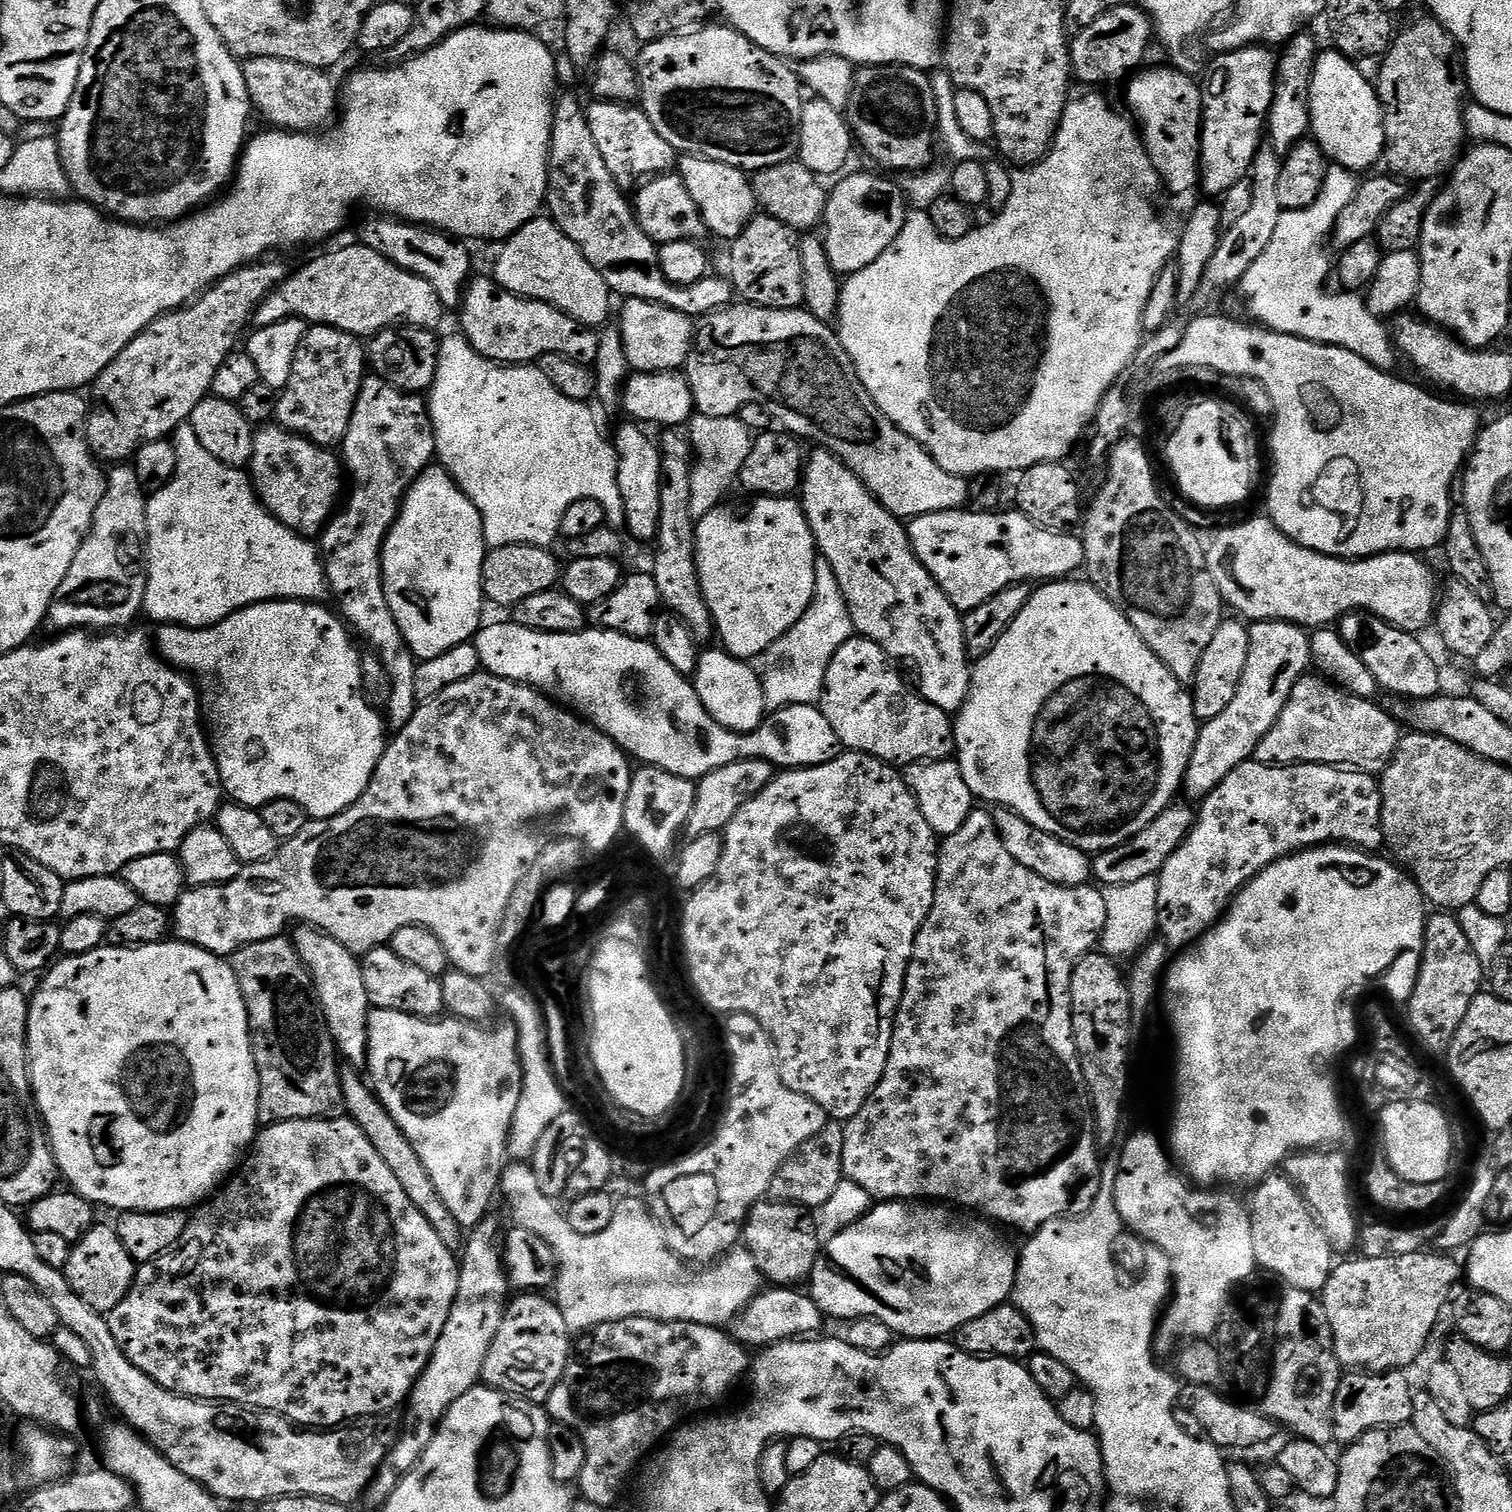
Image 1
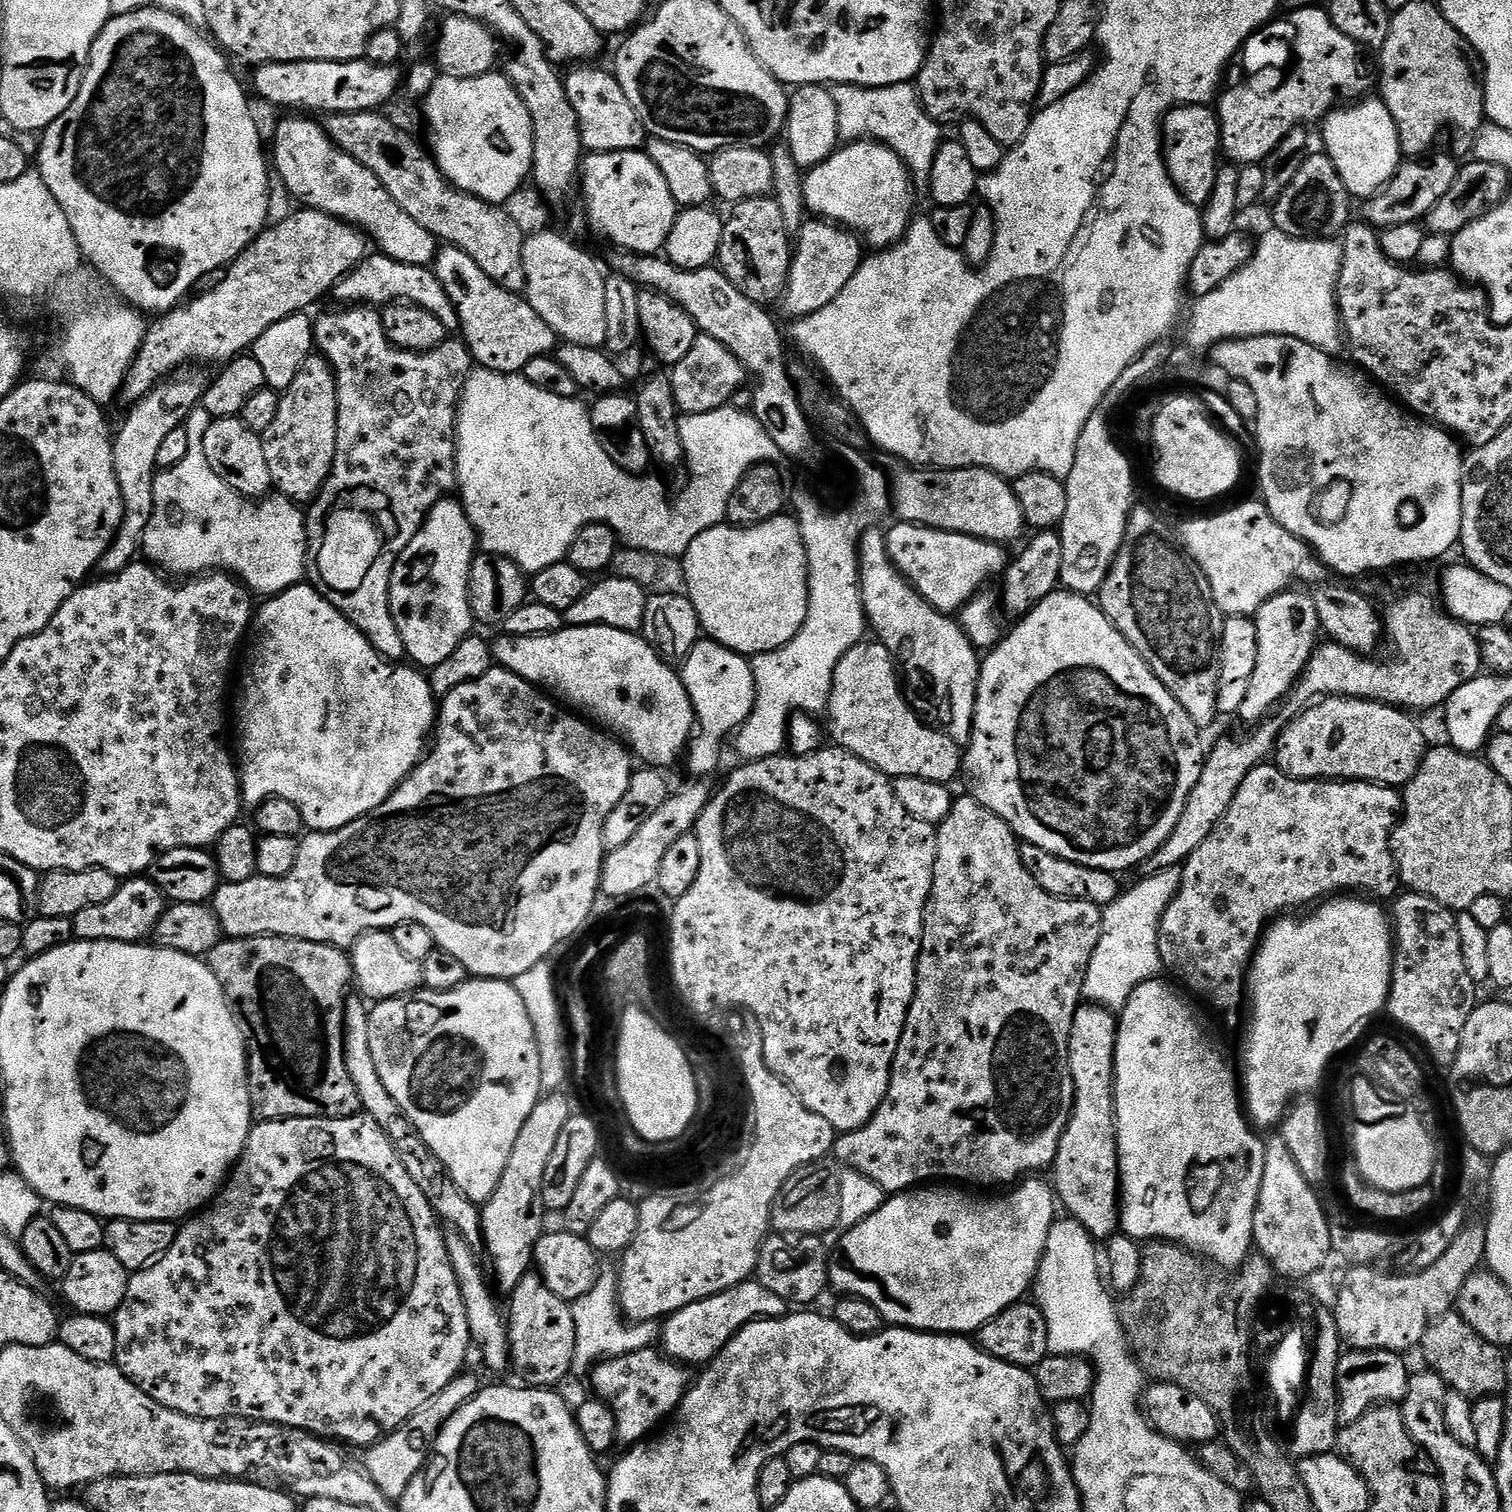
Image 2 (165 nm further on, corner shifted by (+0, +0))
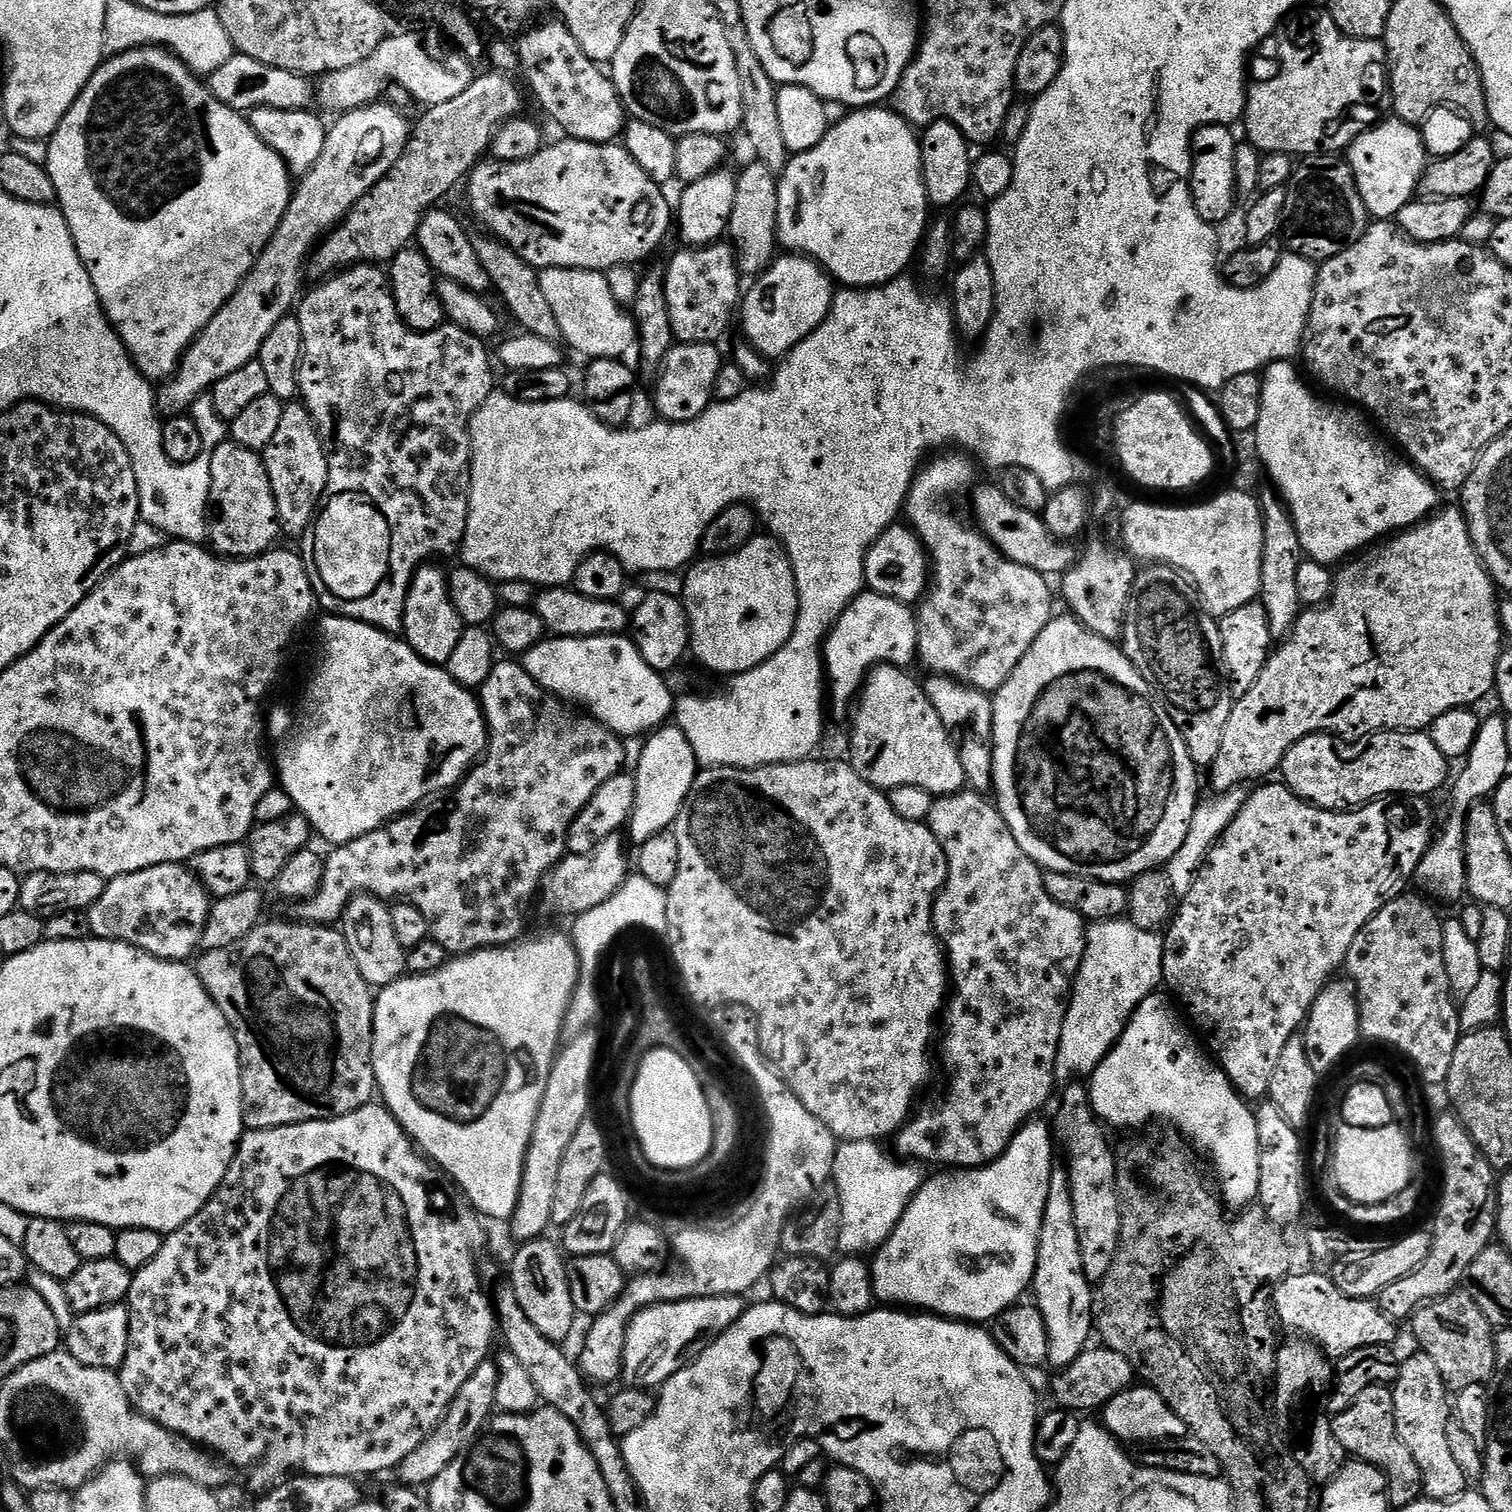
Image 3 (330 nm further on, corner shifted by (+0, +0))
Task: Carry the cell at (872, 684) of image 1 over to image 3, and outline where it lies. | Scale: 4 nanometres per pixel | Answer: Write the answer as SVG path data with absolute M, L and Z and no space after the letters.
M877 664L869 672L855 701L851 720L850 763L870 786L885 793L898 786L918 786L918 790L926 790L934 798L949 796L965 787L960 750L953 733L942 726L938 710L934 710L930 698L926 698L923 683L916 681L903 667Z

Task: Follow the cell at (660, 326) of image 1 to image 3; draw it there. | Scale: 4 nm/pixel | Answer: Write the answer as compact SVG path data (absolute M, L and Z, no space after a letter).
M717 242L714 244L705 244L703 246L684 246L681 252L676 252L669 262L668 268L663 269L664 285L666 286L666 306L670 308L670 326L674 326L674 334L677 341L681 344L716 344L728 332L728 327L734 324L734 317L737 315L738 309L742 304L742 287L740 288L740 280L742 281L742 273L736 267L736 254L732 250L731 243Z

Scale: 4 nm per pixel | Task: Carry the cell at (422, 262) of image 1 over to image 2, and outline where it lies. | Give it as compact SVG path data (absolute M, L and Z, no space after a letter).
M292 114L276 128L276 137L270 144L270 160L274 172L280 175L284 188L306 208L330 214L360 229L383 255L403 264L428 266L435 261L438 241L430 230L418 226L394 198L378 182L366 166L346 154L328 137L323 123L303 120L303 115Z

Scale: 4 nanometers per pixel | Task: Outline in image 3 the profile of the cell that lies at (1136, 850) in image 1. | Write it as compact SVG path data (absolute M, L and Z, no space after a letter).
M1459 507L1444 508L1420 521L1419 524L1405 528L1403 532L1361 551L1355 558L1337 571L1332 586L1332 596L1325 604L1309 607L1301 611L1292 627L1290 635L1284 644L1275 649L1268 657L1262 674L1258 674L1258 682L1246 690L1246 694L1233 703L1230 718L1226 718L1226 730L1222 730L1222 746L1218 749L1218 758L1214 758L1210 775L1212 775L1213 793L1230 792L1239 789L1240 784L1247 780L1260 782L1271 772L1275 773L1284 761L1284 755L1302 738L1310 734L1327 732L1335 734L1342 740L1349 742L1372 736L1376 732L1418 732L1431 729L1432 724L1442 718L1450 710L1458 710L1465 706L1476 706L1483 696L1491 697L1496 686L1496 667L1502 651L1502 629L1500 626L1501 601L1496 600L1498 586L1492 581L1492 575L1478 558L1478 550L1474 550L1474 542L1468 533L1468 523L1463 511Z

